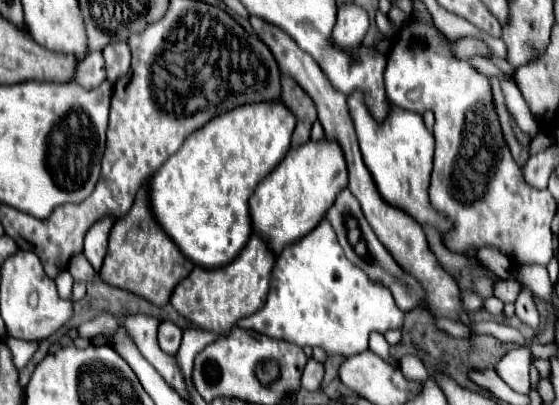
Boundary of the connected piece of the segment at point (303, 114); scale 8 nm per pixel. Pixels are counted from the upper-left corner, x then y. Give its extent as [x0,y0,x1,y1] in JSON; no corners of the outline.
[280,75,316,147]

